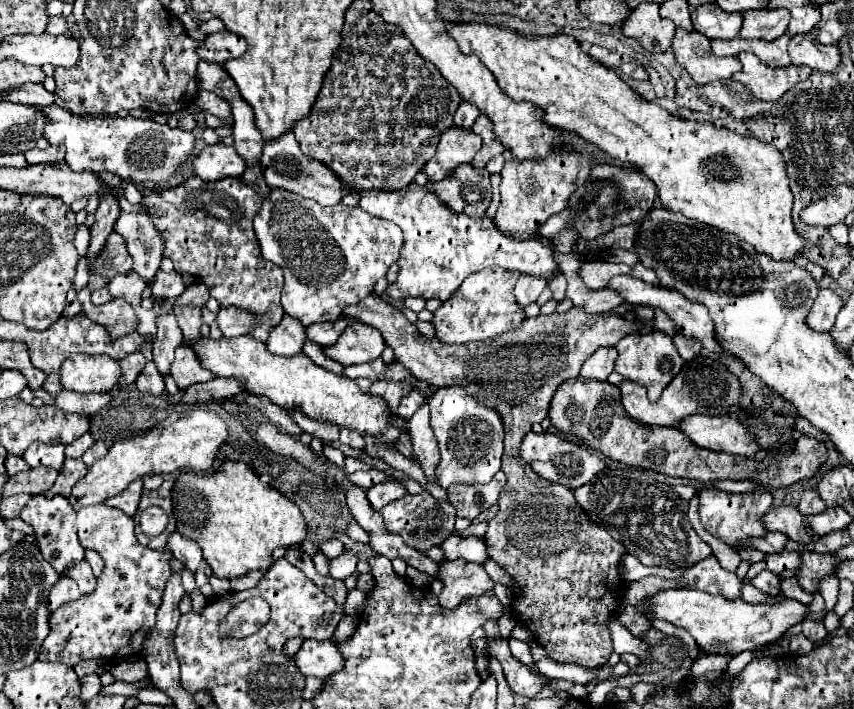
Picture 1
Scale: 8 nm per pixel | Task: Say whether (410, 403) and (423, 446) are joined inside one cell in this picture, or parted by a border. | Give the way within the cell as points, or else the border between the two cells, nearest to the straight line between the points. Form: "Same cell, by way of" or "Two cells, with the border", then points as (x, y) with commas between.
Two cells, with the border (409, 420), (409, 418), (412, 417), (412, 415), (418, 410), (418, 407), (420, 407), (420, 405), (422, 405), (422, 403), (425, 401), (425, 396)

